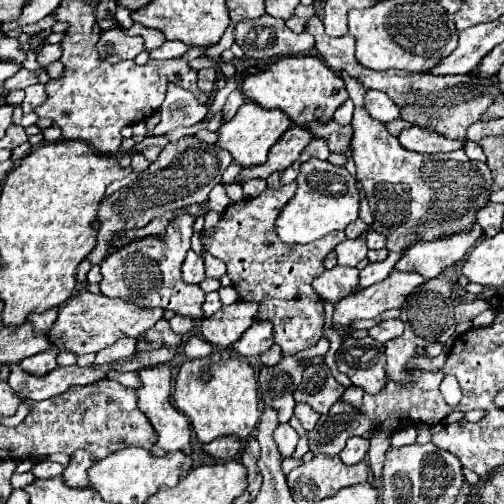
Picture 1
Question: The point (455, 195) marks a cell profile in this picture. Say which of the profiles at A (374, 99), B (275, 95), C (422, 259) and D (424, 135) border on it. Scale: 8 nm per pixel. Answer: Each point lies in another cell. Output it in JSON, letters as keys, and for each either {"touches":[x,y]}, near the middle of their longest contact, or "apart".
{"A":{"touches":[368,111]},"B":{"touches":[344,85]},"C":{"touches":[440,237]},"D":{"touches":[423,152]}}

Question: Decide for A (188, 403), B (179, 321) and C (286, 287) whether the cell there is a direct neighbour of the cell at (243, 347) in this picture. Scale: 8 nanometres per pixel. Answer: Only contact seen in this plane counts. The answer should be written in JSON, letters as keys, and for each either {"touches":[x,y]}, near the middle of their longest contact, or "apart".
{"A":{"touches":[243,356]},"B":"apart","C":{"touches":[272,326]}}

